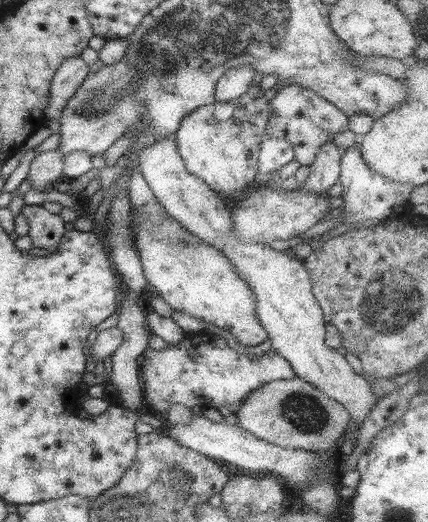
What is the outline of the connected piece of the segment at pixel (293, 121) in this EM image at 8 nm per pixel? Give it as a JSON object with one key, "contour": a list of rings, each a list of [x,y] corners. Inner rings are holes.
{"contour":[[[289,84],[280,86],[279,91],[268,102],[271,109],[269,127],[266,131],[268,137],[285,139],[293,146],[294,159],[301,165],[310,166],[315,161],[317,151],[323,144],[333,141],[337,133],[349,135],[349,116],[345,115],[333,103],[328,103],[323,97],[307,90],[306,86]]]}

